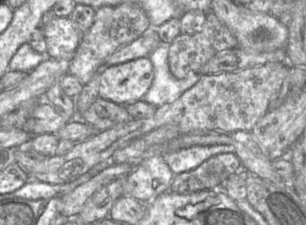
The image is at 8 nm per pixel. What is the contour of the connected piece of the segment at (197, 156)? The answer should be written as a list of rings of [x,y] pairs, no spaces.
[[[194,145],[189,148],[180,149],[170,153],[164,153],[164,160],[176,175],[191,171],[201,165],[209,158],[220,153],[234,153],[235,148],[232,145]]]

